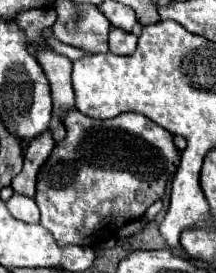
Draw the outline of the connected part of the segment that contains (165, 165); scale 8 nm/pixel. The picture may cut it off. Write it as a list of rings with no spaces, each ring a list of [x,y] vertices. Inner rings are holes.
[[[74,109],[74,113],[66,117],[64,125],[66,139],[54,147],[50,159],[40,169],[34,201],[40,209],[40,225],[46,227],[54,239],[58,239],[58,245],[74,243],[94,247],[96,243],[104,243],[114,237],[130,221],[140,219],[144,211],[162,197],[166,181],[178,167],[180,153],[166,129],[138,113],[122,113],[114,119],[100,121]]]

